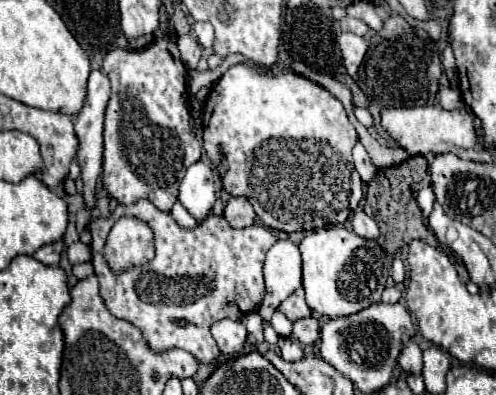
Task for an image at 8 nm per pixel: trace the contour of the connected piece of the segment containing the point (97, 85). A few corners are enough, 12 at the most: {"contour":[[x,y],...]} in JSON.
{"contour":[[88,78],[84,108],[74,120],[76,160],[86,208],[96,202],[102,172],[102,124],[110,80]]}

